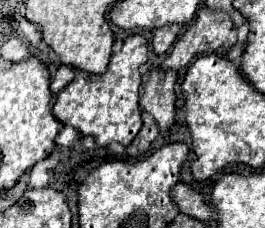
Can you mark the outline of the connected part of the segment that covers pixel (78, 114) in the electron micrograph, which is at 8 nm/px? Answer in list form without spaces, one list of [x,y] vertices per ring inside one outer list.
[[[140,34],[126,38],[122,50],[110,58],[108,70],[104,74],[92,76],[88,72],[76,72],[74,80],[56,96],[56,104],[52,108],[56,120],[76,128],[82,136],[92,136],[98,146],[108,146],[112,142],[128,146],[142,128],[138,98],[142,86],[140,66],[146,60],[146,38]]]

